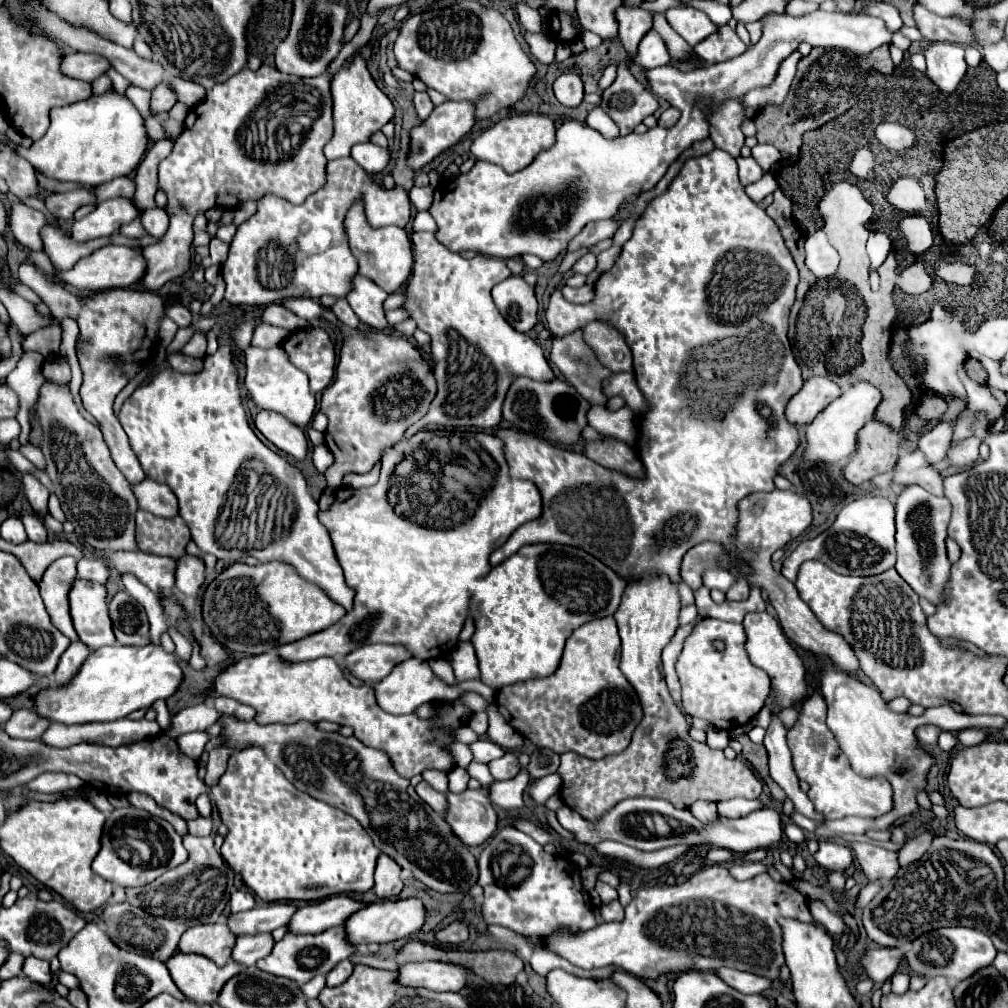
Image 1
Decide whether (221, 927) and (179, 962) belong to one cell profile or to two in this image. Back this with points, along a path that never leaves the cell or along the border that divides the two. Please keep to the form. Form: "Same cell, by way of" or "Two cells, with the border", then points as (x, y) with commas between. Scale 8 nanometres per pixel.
Two cells, with the border (178, 951), (208, 956), (211, 960), (213, 960), (215, 964), (217, 964), (217, 966), (224, 966), (231, 959)

